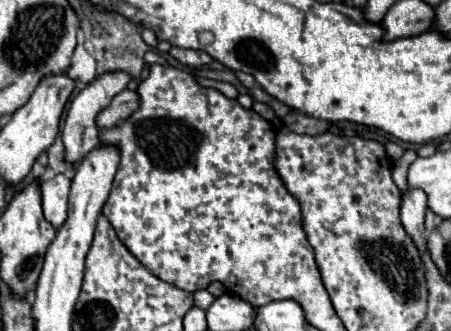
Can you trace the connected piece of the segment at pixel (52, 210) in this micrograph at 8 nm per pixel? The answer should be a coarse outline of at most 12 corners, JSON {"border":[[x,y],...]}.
{"border":[[70,180],[40,184],[44,218],[60,228],[68,214]]}

